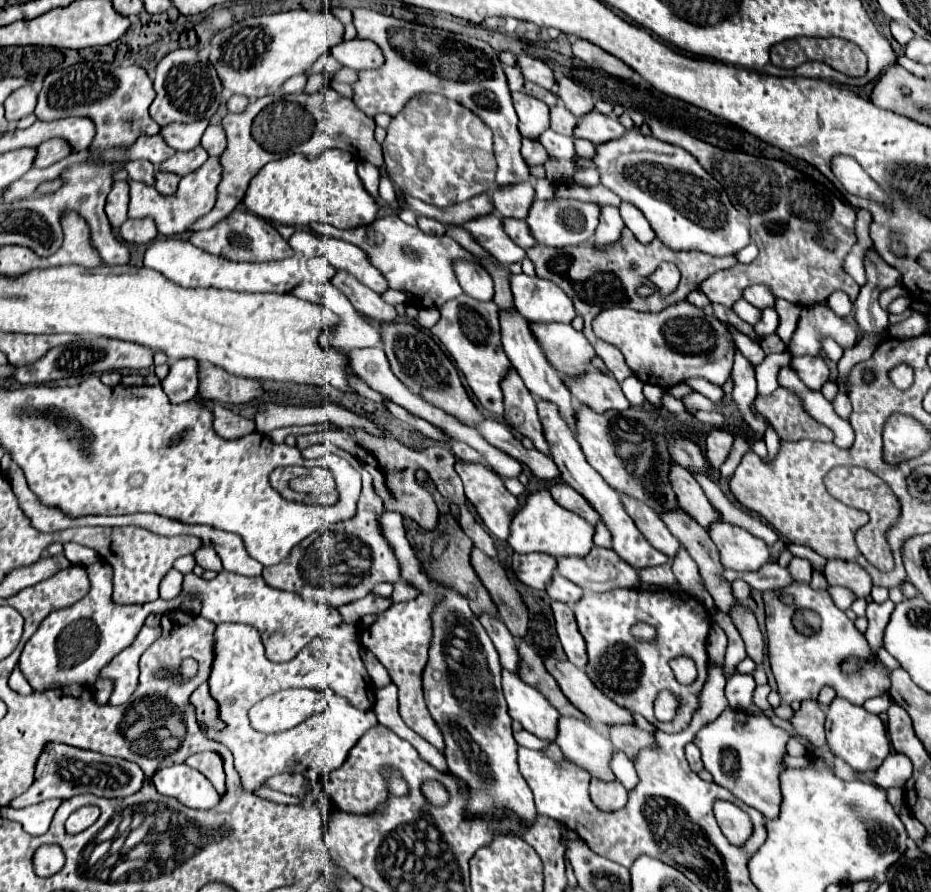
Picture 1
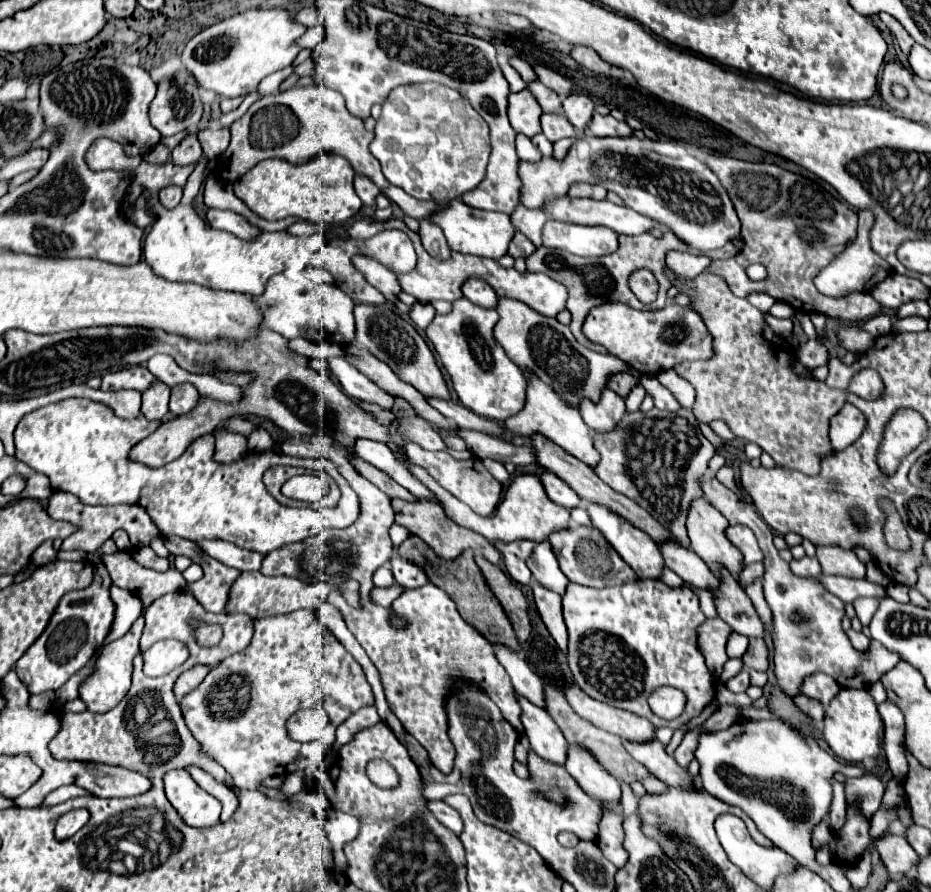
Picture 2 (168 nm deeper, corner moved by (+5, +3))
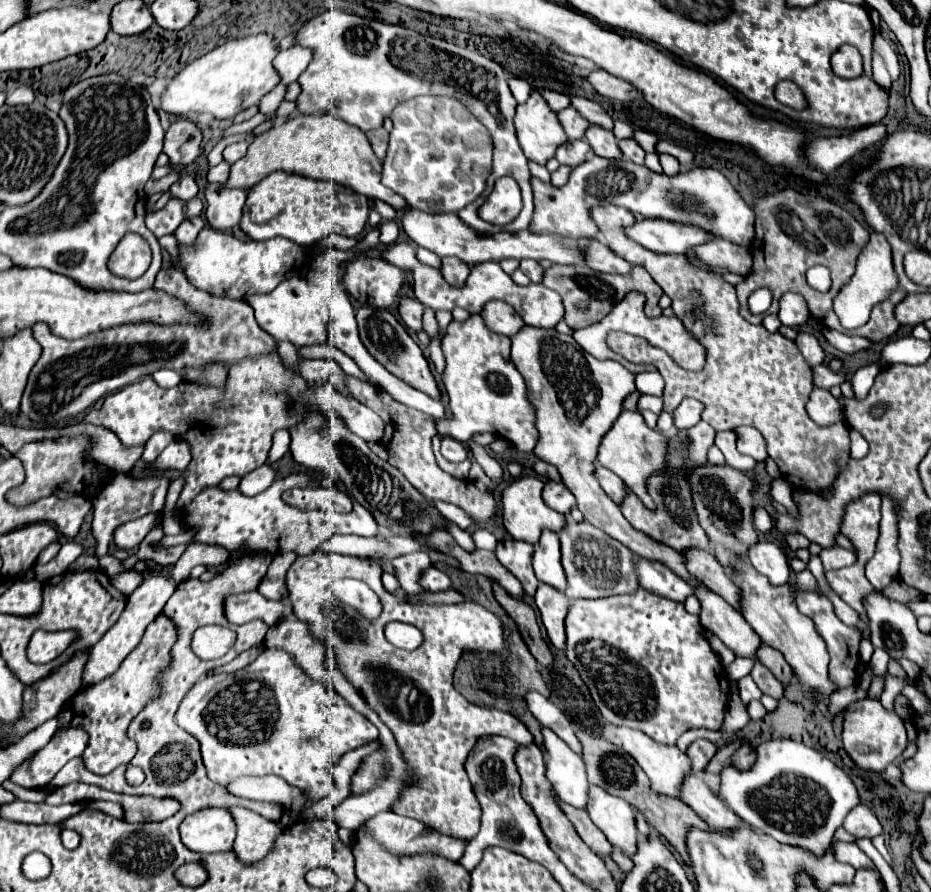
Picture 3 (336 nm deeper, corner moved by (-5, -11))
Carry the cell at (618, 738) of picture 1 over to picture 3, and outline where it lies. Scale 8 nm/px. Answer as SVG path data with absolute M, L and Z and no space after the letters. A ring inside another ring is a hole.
M686 774L680 788L680 800L686 802L712 830L728 830L742 824L740 818L702 782L700 776Z

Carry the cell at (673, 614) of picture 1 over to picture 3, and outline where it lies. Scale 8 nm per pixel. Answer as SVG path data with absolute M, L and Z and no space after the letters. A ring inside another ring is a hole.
M638 588L638 592L630 596L572 600L566 616L566 656L580 672L604 720L642 730L656 742L676 744L678 736L686 730L718 730L724 720L730 680L726 680L726 672L712 652L704 632L706 628L700 618L686 612L684 604Z

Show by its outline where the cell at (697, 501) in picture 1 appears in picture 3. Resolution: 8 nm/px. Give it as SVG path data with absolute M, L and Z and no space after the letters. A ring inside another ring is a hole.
M738 560L734 564L738 572L730 572L730 578L742 588L742 616L746 622L762 636L762 640L776 650L780 650L786 658L786 662L792 666L792 670L798 674L798 680L804 688L804 692L810 696L812 690L818 690L824 694L824 704L828 704L828 696L836 690L836 686L828 680L828 652L826 652L826 642L822 636L818 636L818 630L814 628L814 622L800 614L796 604L794 604L794 590L790 584L784 586L774 586L770 584L762 574L754 572L750 568L748 560Z

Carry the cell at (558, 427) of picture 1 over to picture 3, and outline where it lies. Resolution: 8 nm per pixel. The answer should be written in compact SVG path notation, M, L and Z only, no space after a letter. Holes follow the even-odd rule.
M642 556L634 558L636 558L638 582L642 588L678 602L684 602L686 596L692 594L690 584L686 584L680 576L674 576L670 568L662 568L662 564L654 564L654 560L642 560Z

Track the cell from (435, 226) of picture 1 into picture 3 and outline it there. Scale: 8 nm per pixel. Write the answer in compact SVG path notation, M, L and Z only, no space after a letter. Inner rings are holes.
M446 258L446 260L442 260L440 272L442 272L444 280L450 282L452 286L464 286L464 282L470 274L470 268L458 258Z

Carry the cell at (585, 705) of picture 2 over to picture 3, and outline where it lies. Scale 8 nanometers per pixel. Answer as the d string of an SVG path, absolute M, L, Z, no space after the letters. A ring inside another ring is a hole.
M606 724L600 728L602 738L606 738L608 742L612 742L614 746L626 750L646 772L646 776L652 782L652 790L656 792L664 792L668 796L676 796L678 798L678 788L682 784L682 778L686 776L686 772L690 772L690 760L684 752L678 750L678 746L668 746L668 744L658 744L656 740L652 740L650 736L646 736L644 732L638 732L634 728L624 728L624 726L614 726L614 724Z

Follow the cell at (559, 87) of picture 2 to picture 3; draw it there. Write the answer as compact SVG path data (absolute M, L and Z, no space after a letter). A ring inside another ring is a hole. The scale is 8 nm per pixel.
M580 96L570 98L570 104L572 104L590 124L598 124L598 126L602 126L602 128L612 130L614 122L612 122L612 118L606 114L606 110L604 110L600 104L596 104L596 102L592 102L592 100L586 100L586 98L580 98Z

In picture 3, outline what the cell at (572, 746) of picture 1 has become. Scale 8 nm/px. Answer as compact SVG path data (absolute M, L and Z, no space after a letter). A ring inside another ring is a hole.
M598 786L588 788L588 804L586 810L594 824L606 834L610 844L626 854L636 852L636 822L632 816L632 806L618 798L608 794L606 790Z

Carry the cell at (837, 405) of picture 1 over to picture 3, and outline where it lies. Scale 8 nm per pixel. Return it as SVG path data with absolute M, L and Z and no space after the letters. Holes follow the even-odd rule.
M604 204L604 206L592 208L590 214L592 214L592 220L596 222L596 226L600 228L604 242L610 244L610 248L614 248L614 252L620 254L630 264L642 264L650 272L650 276L660 284L664 294L668 294L672 298L672 310L676 312L676 316L706 346L706 366L700 372L686 372L666 352L660 352L658 348L650 346L643 338L622 334L622 332L610 332L606 338L608 346L614 348L614 352L618 352L620 356L624 356L630 362L654 364L660 370L660 374L666 380L666 390L664 390L664 410L666 412L674 412L674 408L680 404L680 400L690 396L690 398L696 398L704 404L702 420L708 422L716 432L734 430L736 426L754 426L764 436L764 440L768 444L768 456L774 458L774 462L778 464L780 476L794 490L804 490L804 492L826 490L838 478L838 474L846 470L846 460L850 458L848 456L850 454L850 428L846 426L846 422L834 422L828 426L820 426L808 416L804 404L808 402L808 396L812 392L812 368L804 360L804 356L800 354L798 346L792 340L784 338L780 332L772 334L762 324L754 326L754 324L746 322L738 314L738 300L736 300L734 286L730 286L728 282L718 278L714 272L706 270L704 266L692 264L688 260L688 256L654 254L654 252L642 248L640 244L628 240L622 234L622 228L634 224L634 216L626 208L620 208L614 204Z

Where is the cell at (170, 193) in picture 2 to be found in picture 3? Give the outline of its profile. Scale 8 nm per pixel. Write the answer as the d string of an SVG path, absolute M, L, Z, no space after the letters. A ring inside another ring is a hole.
M196 216L196 218L186 218L186 220L178 226L178 230L174 232L174 236L176 236L178 242L182 242L182 244L192 244L202 228L204 228L204 220L202 220L202 218L198 218L198 216Z

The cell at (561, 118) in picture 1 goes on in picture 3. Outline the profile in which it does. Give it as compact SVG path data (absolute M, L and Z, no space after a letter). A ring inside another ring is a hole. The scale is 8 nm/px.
M568 140L564 142L558 150L556 150L556 160L560 164L568 164L568 166L578 166L582 164L590 154L590 146L586 144L586 140Z

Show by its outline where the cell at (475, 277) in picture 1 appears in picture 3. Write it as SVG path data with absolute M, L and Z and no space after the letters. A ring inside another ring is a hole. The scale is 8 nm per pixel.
M490 300L490 304L482 308L480 316L490 330L504 336L514 336L524 326L514 308L510 308L510 304L502 304L502 300Z

